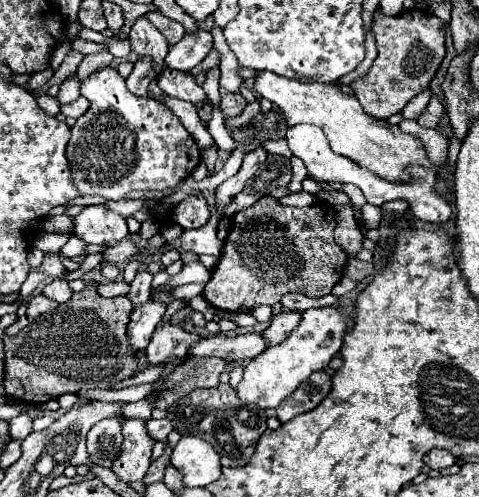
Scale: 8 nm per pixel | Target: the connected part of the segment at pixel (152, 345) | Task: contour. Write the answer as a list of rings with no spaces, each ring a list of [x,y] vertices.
[[[165,324],[163,328],[157,328],[145,350],[147,366],[163,366],[171,358],[183,358],[183,354],[187,356],[189,346],[197,340],[199,336],[193,336],[173,324]]]

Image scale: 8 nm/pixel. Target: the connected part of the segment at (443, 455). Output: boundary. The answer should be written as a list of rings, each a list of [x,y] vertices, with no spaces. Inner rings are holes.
[[[431,450],[427,456],[425,456],[425,464],[431,468],[431,470],[443,470],[447,466],[453,466],[457,462],[457,458],[453,454],[449,454],[447,450]]]

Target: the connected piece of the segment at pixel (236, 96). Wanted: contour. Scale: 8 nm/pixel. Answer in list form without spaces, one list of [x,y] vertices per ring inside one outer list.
[[[221,88],[221,102],[219,102],[219,108],[223,112],[223,118],[235,118],[235,116],[241,116],[243,108],[247,106],[247,100],[239,94],[239,92],[229,92],[225,88]]]

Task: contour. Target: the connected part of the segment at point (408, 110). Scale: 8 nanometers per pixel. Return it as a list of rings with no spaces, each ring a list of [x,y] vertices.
[[[427,88],[423,94],[419,94],[419,96],[415,96],[403,110],[401,110],[401,114],[405,116],[405,118],[419,118],[421,114],[423,114],[423,110],[427,108],[427,104],[429,104],[429,98],[431,98],[431,90]]]

